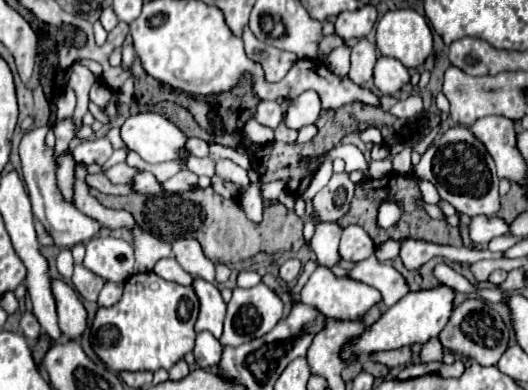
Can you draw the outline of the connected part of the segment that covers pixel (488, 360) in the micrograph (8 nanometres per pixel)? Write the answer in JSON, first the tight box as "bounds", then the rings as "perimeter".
{"bounds":[438,300,510,366],"perimeter":[[[464,300],[462,304],[458,304],[452,310],[450,320],[438,338],[446,350],[456,352],[458,356],[466,356],[470,360],[476,360],[482,366],[496,366],[508,348],[510,332],[506,328],[500,312],[496,312],[490,304],[486,304],[482,300]]]}

